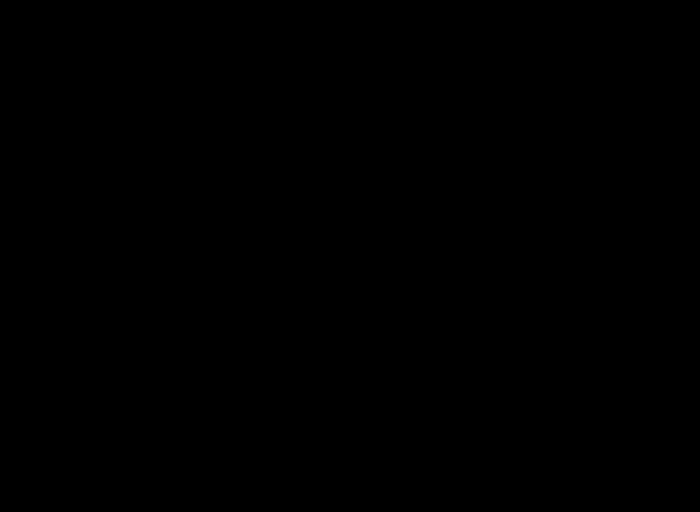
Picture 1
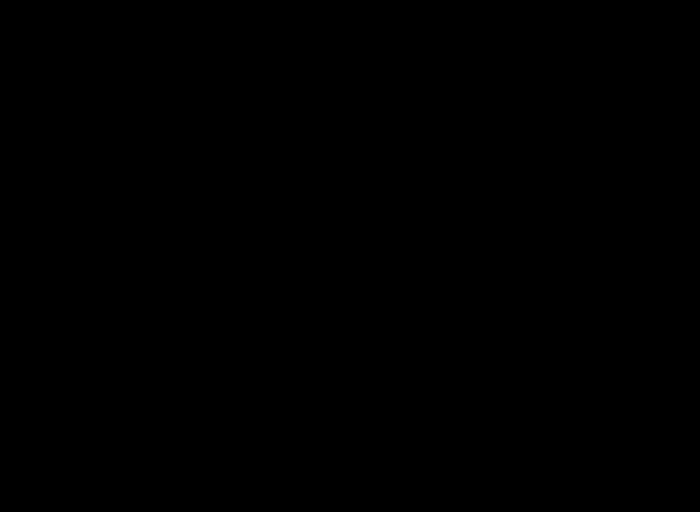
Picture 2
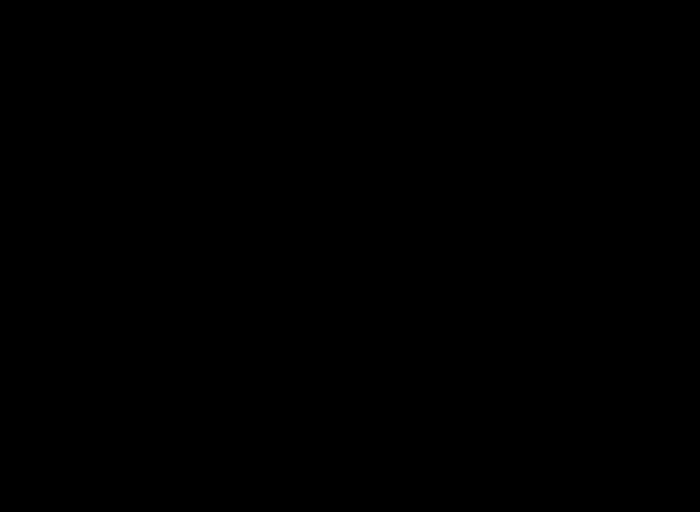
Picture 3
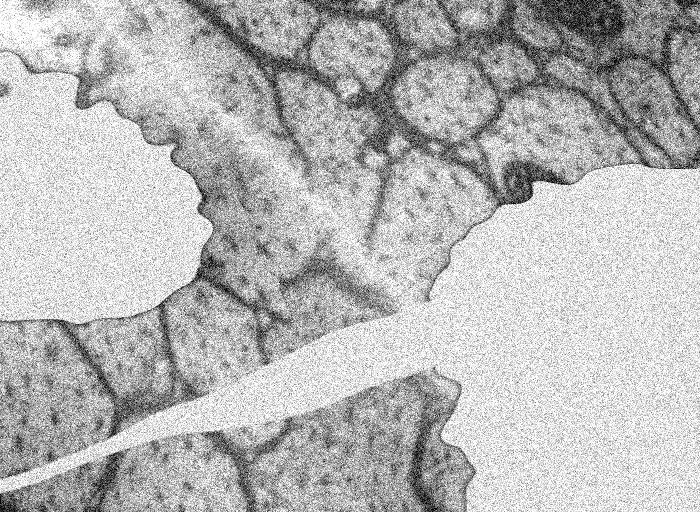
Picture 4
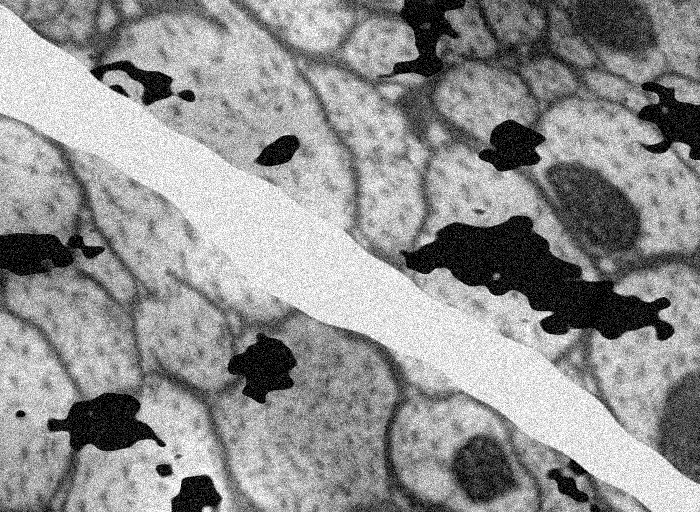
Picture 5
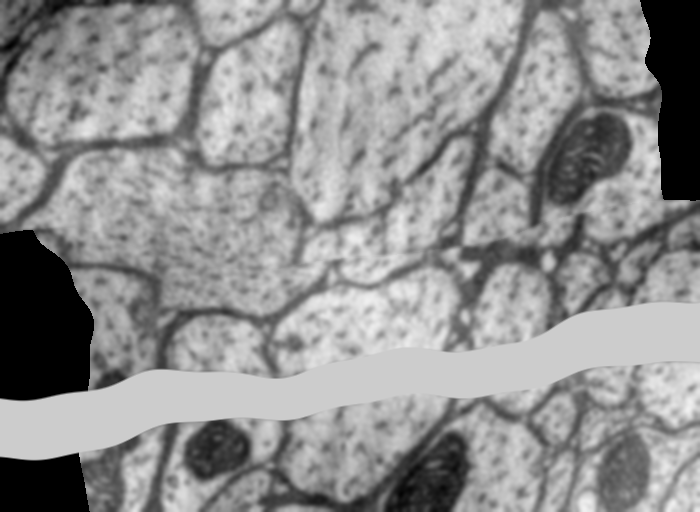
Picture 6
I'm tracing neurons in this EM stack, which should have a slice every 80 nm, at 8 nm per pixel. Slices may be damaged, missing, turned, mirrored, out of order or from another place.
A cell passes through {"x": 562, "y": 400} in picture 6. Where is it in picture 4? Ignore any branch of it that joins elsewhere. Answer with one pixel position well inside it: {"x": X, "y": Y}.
{"x": 509, "y": 65}

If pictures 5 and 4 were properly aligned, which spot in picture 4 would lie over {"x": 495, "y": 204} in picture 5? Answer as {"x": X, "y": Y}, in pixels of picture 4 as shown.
{"x": 445, "y": 197}

